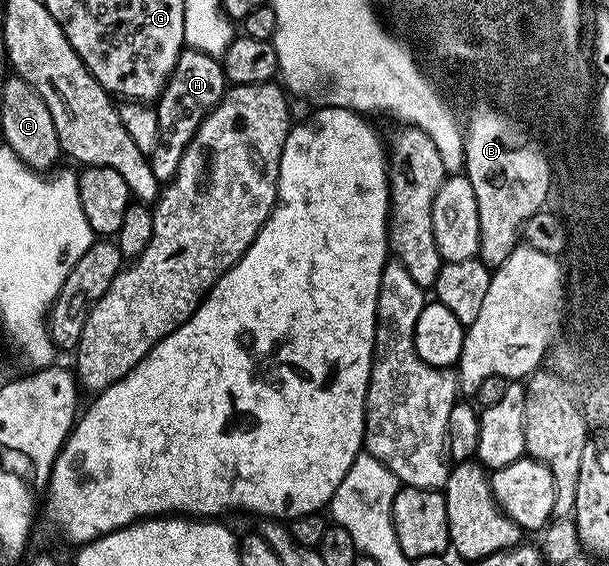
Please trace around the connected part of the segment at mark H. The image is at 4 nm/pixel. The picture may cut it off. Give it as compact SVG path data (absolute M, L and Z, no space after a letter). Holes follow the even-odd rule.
M184 49L179 53L179 59L167 79L163 92L159 94L154 104L159 118L159 144L153 154L149 156L153 177L157 177L160 185L170 183L177 173L177 165L185 153L191 138L197 133L201 121L223 100L223 92L229 84L223 73L222 62L214 55L207 55L204 51ZM191 119L191 123L183 123Z

